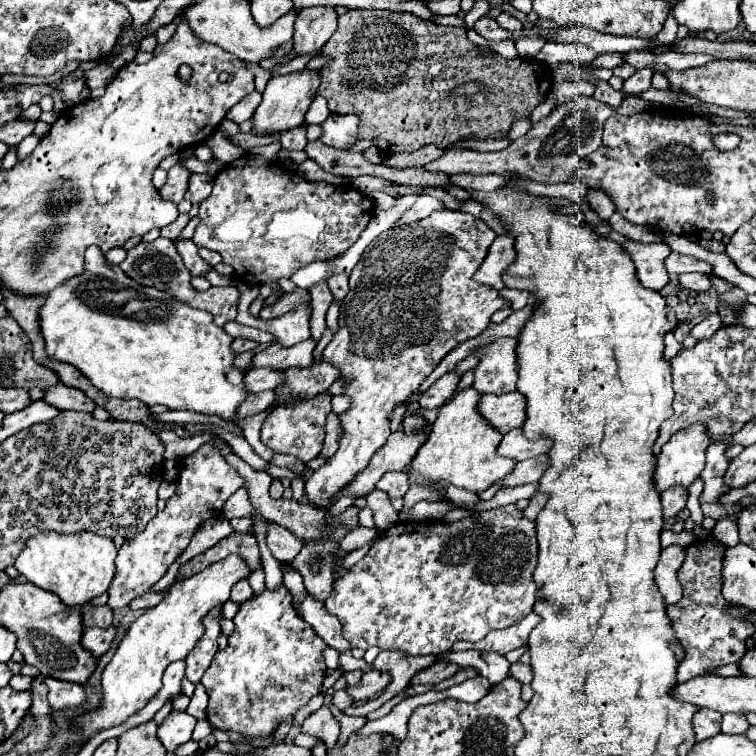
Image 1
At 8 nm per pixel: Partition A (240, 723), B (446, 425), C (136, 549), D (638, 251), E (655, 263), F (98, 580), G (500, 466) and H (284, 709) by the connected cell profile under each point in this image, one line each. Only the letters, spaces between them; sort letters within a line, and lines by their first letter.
A H
B G
C
D E
F

